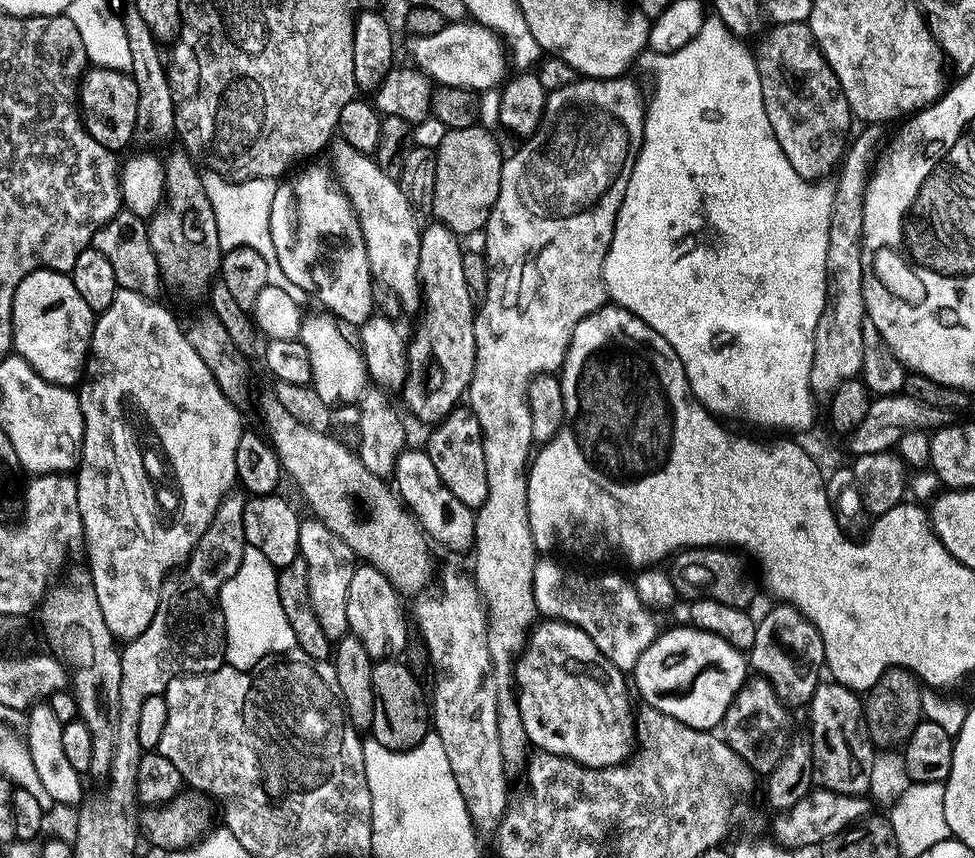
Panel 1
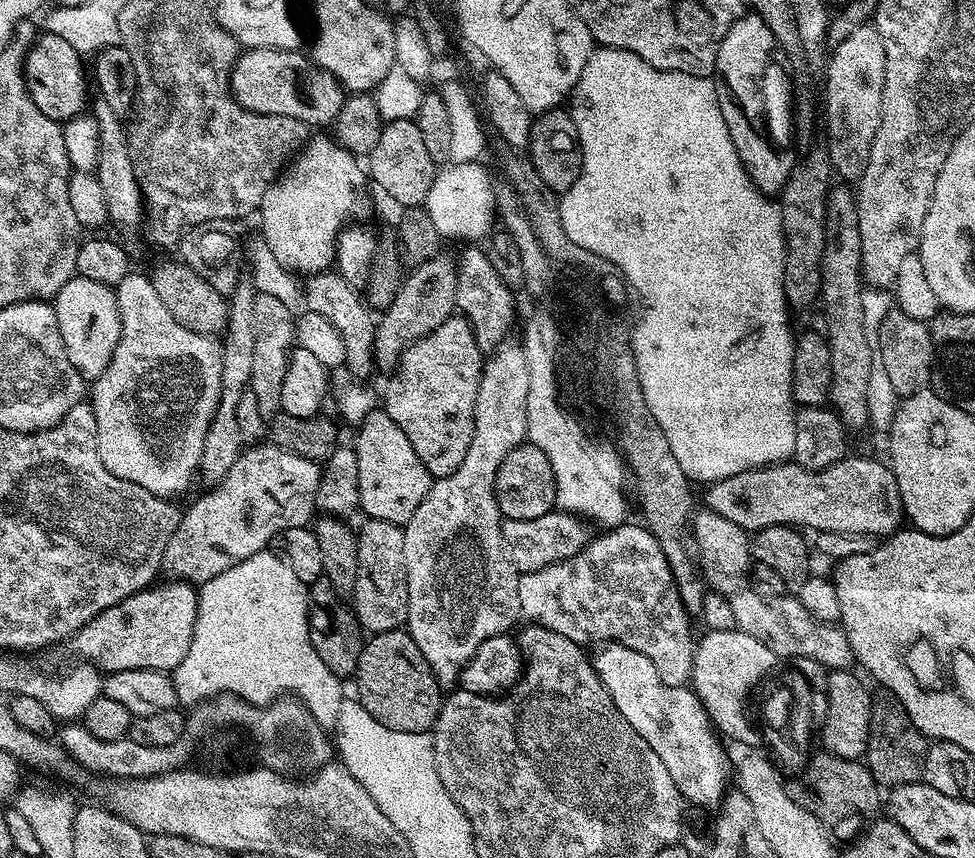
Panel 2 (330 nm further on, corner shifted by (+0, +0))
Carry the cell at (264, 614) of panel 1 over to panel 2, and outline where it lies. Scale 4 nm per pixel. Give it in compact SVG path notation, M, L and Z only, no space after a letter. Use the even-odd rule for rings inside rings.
M272 550L250 554L238 566L230 566L218 578L199 585L198 618L194 622L194 638L186 658L170 673L176 699L181 705L195 706L214 696L237 696L247 704L271 704L273 700L292 697L307 706L310 714L326 730L335 729L338 706L346 698L341 677L326 670L322 658L314 650L308 633L308 590L290 570L284 557Z

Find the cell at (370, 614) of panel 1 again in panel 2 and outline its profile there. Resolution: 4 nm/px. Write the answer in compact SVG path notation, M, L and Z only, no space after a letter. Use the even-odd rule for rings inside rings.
M371 518L365 519L363 522L365 524L358 528L356 537L357 580L354 582L350 595L350 604L356 613L356 621L368 634L404 628L408 623L408 579L406 578L406 546L404 545L403 527L394 522L382 522Z

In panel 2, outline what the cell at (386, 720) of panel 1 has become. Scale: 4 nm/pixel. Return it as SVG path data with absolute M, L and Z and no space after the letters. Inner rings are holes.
M404 628L378 632L365 639L362 650L358 654L354 683L356 683L357 692L355 695L361 706L375 720L382 722L382 726L403 732L428 732L435 728L442 703L442 686L436 681L430 662L426 662L426 658L422 658L422 650L418 650L414 638Z

